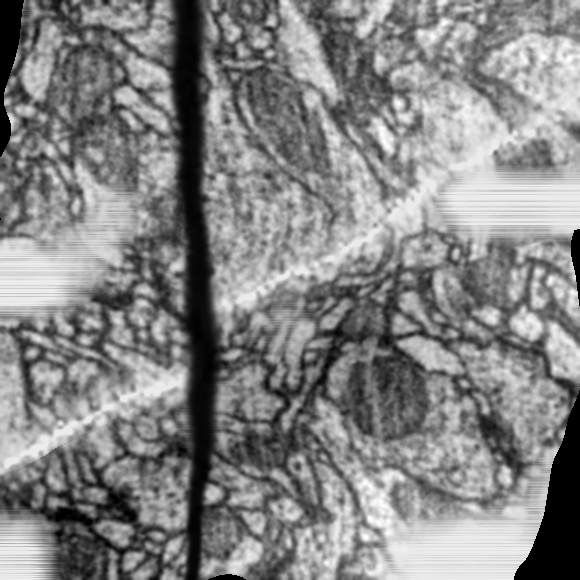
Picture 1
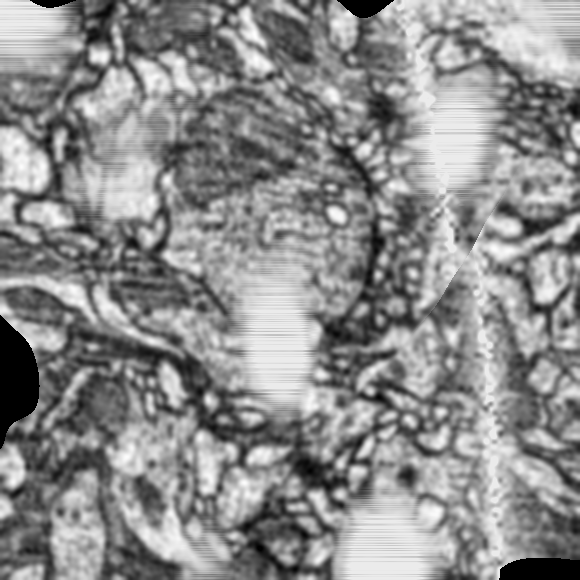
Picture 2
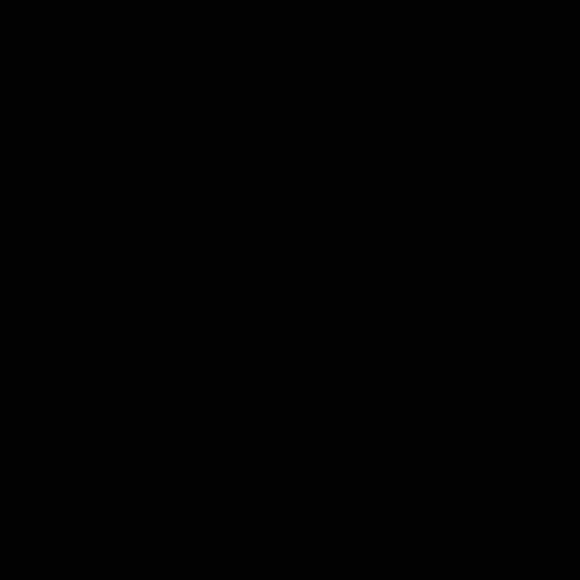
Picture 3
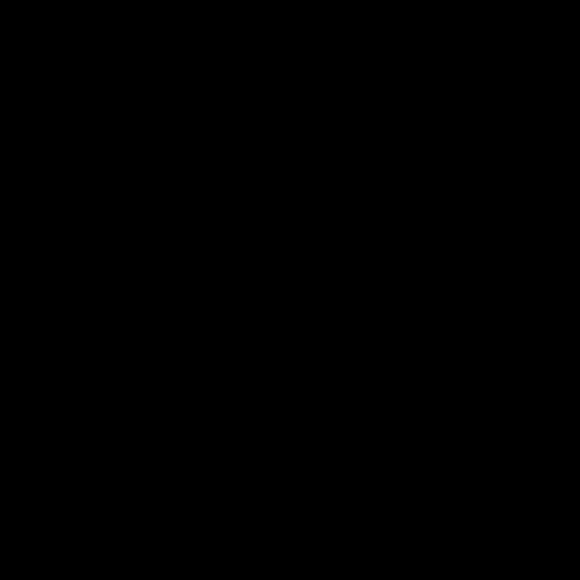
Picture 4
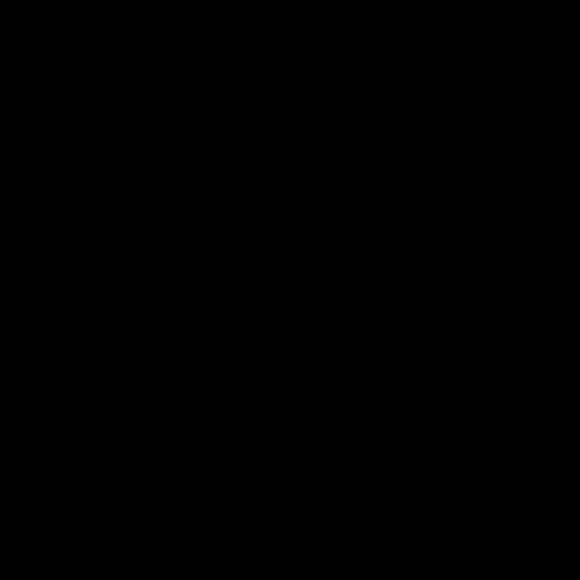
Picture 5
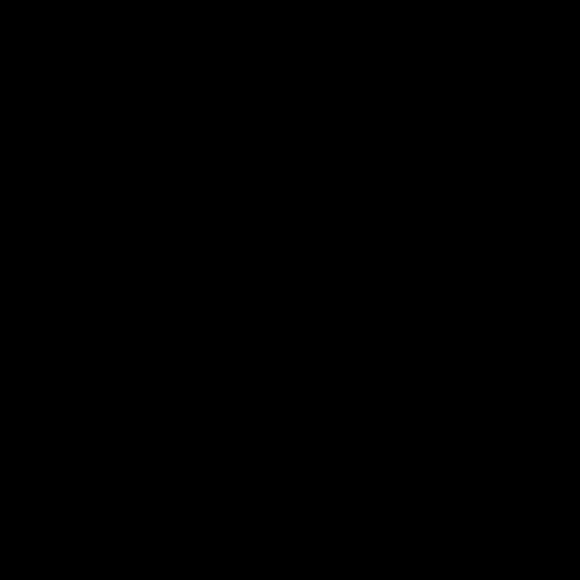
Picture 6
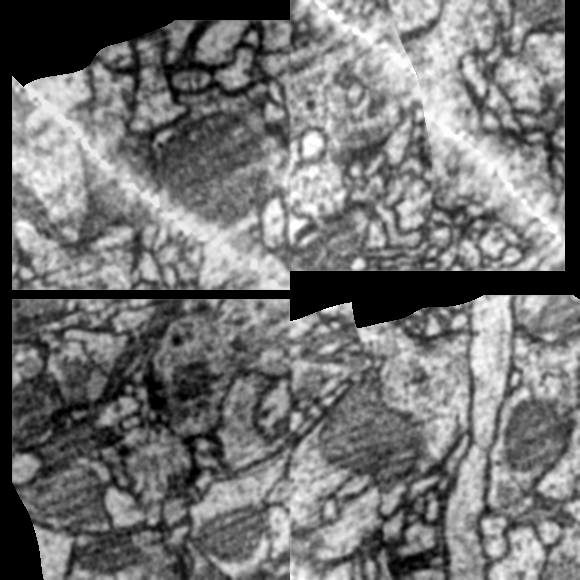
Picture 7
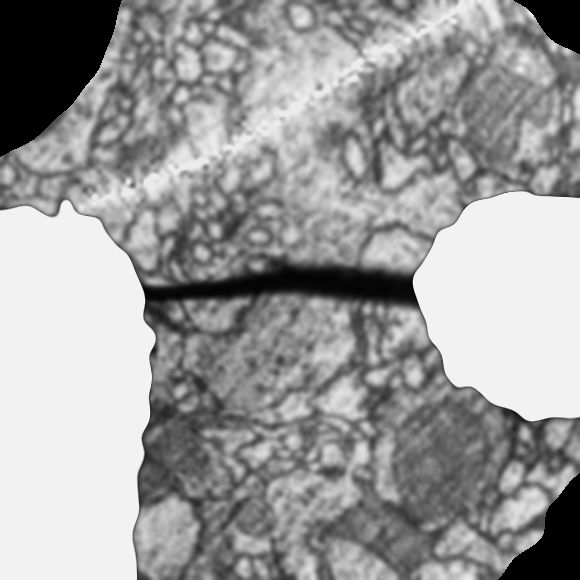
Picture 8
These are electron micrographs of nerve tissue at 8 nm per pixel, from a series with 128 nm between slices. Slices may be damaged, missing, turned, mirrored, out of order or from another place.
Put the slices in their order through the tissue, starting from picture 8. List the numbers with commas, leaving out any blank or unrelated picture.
8, 7, 1, 2

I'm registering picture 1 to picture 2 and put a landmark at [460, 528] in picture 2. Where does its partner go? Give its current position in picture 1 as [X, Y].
[448, 468]

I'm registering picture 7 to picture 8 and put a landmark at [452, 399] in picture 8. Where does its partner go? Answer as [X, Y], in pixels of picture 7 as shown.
[266, 189]

